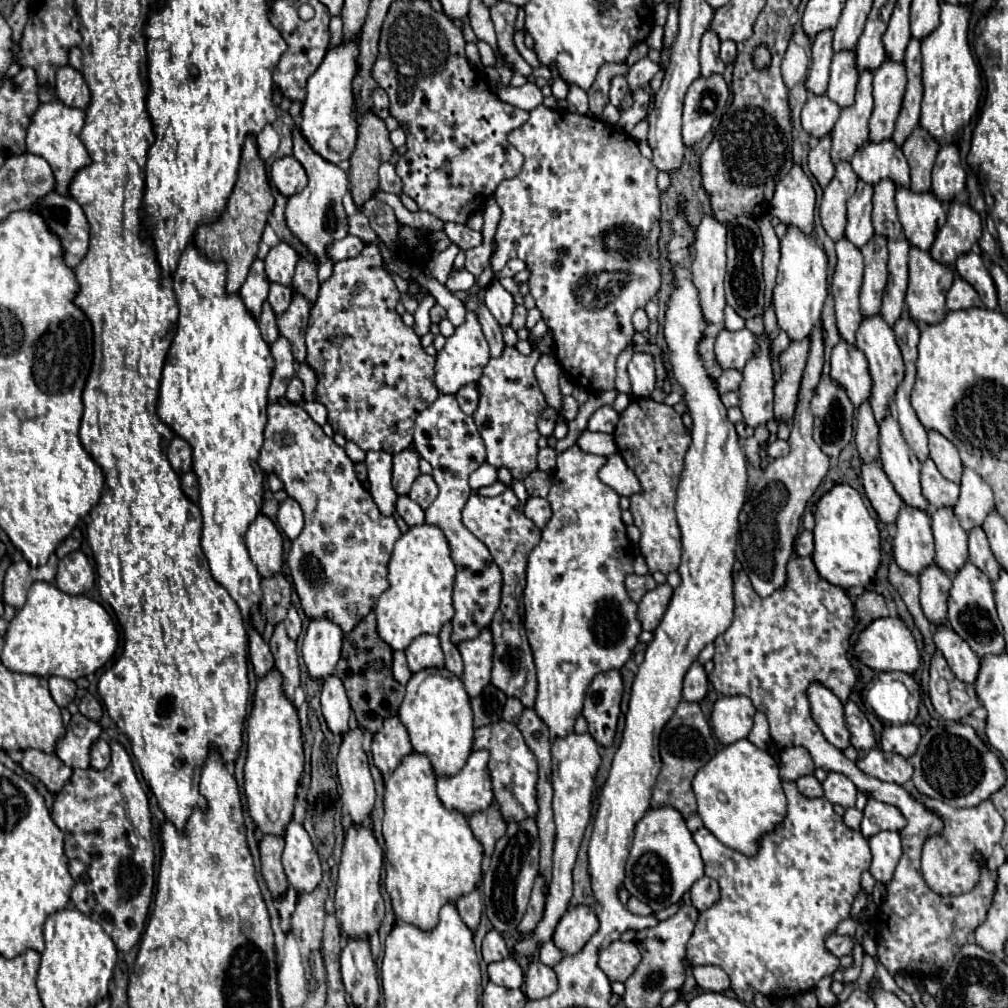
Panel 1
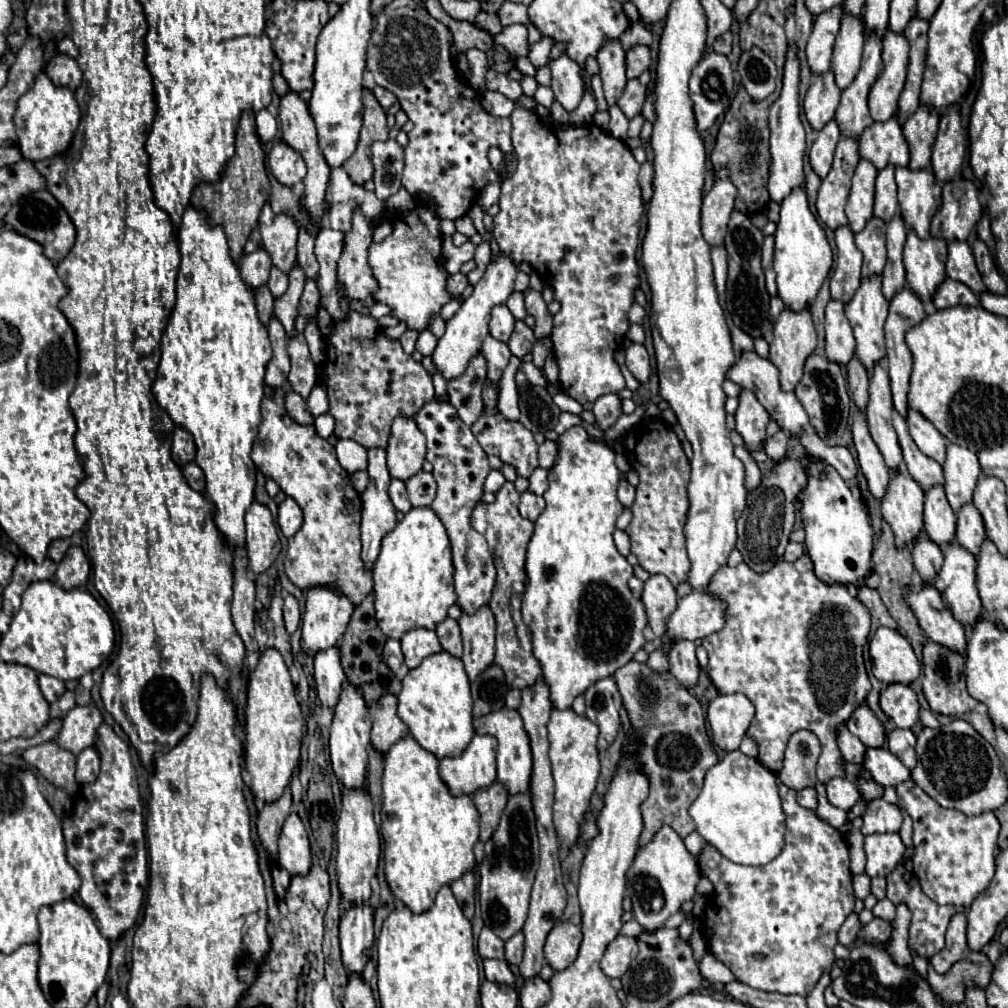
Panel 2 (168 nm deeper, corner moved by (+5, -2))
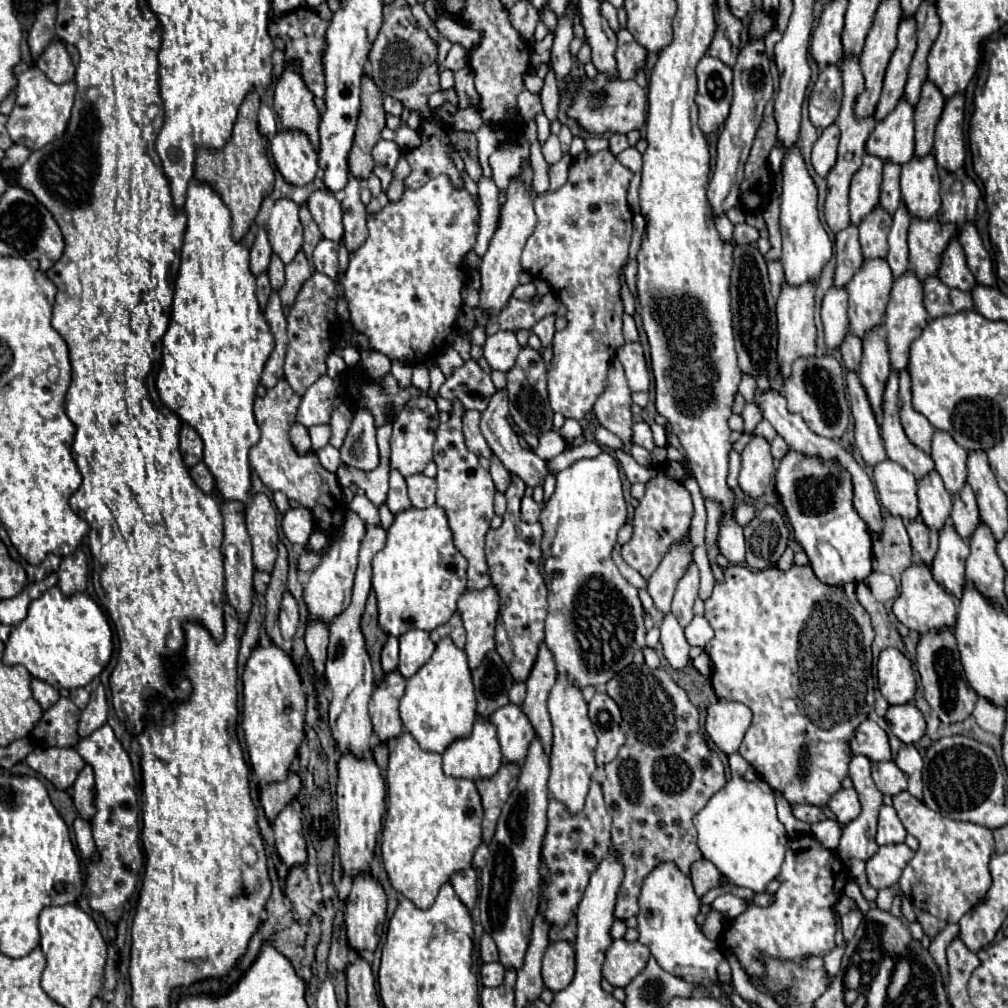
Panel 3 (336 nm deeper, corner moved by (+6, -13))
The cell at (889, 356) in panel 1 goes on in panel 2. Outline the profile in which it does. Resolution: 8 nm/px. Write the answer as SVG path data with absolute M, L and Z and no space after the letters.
M882 275L862 277L860 287L856 289L854 297L846 303L846 319L850 321L856 337L856 355L862 359L864 367L868 369L868 375L874 367L874 363L882 361L886 357L886 343L884 343L884 321L888 317L888 301L882 295Z

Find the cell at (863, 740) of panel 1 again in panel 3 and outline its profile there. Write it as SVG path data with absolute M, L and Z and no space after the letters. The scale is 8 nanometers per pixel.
M865 720L859 724L855 730L855 736L851 738L851 752L853 754L863 754L871 762L881 762L881 760L891 760L889 752L889 742L885 730L881 730L873 720Z

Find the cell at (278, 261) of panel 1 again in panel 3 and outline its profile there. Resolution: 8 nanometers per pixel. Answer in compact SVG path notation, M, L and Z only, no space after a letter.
M287 198L277 200L265 226L273 254L277 254L283 264L289 264L303 244L303 226L299 222L297 212L299 206L295 202Z

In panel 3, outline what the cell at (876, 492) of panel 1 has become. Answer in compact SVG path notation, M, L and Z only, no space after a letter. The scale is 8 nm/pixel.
M855 372L847 374L847 392L851 400L851 414L855 420L855 446L869 466L877 466L887 458L887 454L867 394Z

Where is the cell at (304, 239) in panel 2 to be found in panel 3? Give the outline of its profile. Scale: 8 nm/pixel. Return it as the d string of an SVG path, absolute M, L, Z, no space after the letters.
M303 206L301 210L299 210L299 218L301 218L301 224L303 224L303 254L311 260L311 254L313 254L313 248L317 246L317 242L323 238L323 234L319 232L319 228L317 228L317 224L313 222L313 218L311 218L311 214L309 214L309 210L307 210L307 206Z

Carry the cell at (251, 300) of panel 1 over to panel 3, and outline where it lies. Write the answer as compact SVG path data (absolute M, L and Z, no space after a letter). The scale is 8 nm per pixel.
M259 230L257 240L255 240L253 248L251 248L251 262L249 262L251 272L253 272L255 276L267 272L267 266L269 266L269 260L271 260L271 252L273 252L273 250L271 250L271 246L269 246L269 240L267 240L265 230Z

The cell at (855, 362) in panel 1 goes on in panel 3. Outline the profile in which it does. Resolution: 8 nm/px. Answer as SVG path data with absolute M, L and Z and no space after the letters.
M831 288L821 306L821 320L825 328L825 344L829 350L837 350L841 346L841 338L849 332L847 320L847 292L845 288Z

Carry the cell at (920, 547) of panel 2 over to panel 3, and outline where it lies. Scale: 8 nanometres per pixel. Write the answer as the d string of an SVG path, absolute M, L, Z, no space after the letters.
M911 520L905 526L907 526L907 534L911 538L915 558L919 562L925 562L925 566L931 566L933 554L937 554L937 532L929 530L921 520Z

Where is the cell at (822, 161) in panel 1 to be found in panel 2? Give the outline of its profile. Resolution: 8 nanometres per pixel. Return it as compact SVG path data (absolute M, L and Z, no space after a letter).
M836 119L828 121L816 135L814 139L814 145L810 149L810 165L812 169L818 173L818 177L826 177L830 167L832 167L832 159L834 159L834 149L836 149L836 143L840 139L840 129L838 129L838 123Z

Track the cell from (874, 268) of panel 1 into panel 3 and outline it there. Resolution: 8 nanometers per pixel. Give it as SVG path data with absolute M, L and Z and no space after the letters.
M877 206L859 226L859 242L863 258L885 258L887 254L887 232L893 218Z

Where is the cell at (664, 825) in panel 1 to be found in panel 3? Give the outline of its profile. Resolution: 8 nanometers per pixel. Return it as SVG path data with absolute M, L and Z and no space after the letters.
M659 862L641 886L637 930L639 942L651 950L663 970L697 986L707 986L717 982L717 964L723 960L723 954L713 940L701 934L695 922L699 906L699 896L693 890L689 874L677 870L675 862Z

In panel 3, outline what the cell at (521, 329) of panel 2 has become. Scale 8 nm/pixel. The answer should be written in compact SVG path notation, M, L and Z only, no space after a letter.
M529 346L521 348L517 354L517 362L513 370L507 372L507 392L509 392L509 414L513 416L515 424L533 436L541 436L553 430L553 410L547 398L547 368L541 354Z

